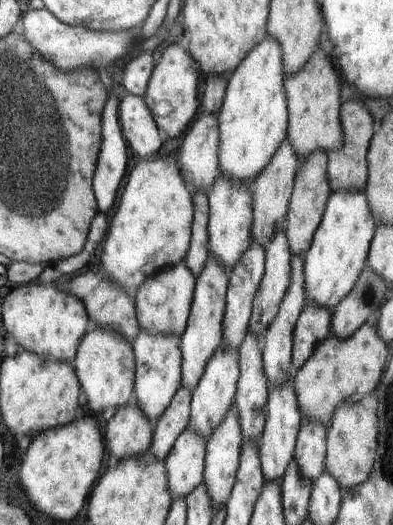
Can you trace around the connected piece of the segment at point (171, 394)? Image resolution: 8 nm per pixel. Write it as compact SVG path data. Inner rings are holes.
M140 331L132 346L137 361L136 395L134 399L145 411L150 422L155 425L156 421L161 420L168 411L173 398L177 396L178 389L181 388L181 381L183 380L181 337Z

